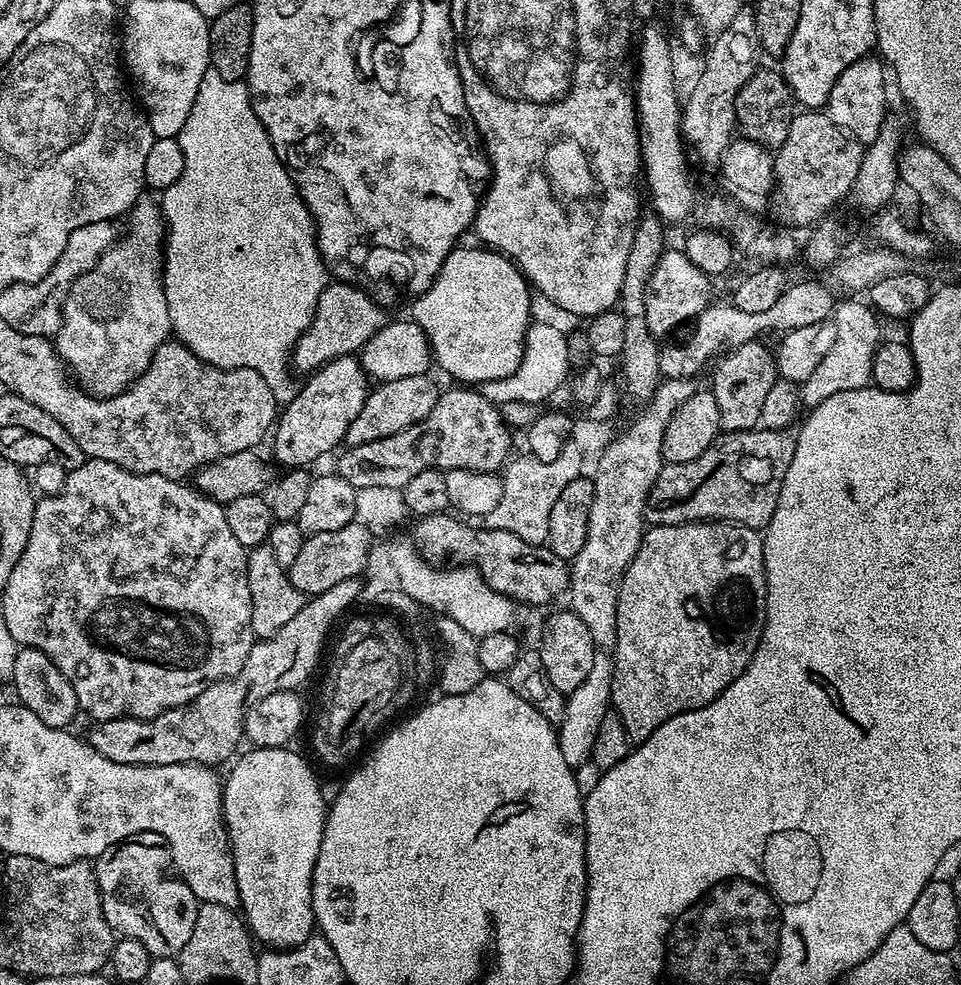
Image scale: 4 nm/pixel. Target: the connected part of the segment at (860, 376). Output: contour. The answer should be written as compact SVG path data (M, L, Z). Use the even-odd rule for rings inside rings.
M848 299L852 300L839 301L830 317L832 325L836 327L834 346L830 346L818 366L814 366L814 374L810 374L808 381L800 385L800 402L805 409L816 408L826 402L826 398L834 398L834 394L839 392L867 388L872 384L872 359L882 343L879 324L881 321L863 299Z

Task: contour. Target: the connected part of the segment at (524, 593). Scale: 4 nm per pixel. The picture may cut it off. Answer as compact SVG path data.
M448 512L423 517L417 524L420 525L410 536L425 561L435 566L449 562L456 566L474 566L493 591L500 592L517 605L548 604L555 596L563 597L567 593L569 561L558 558L558 554L544 544L531 544L506 530L483 526L471 528L468 525L471 523Z

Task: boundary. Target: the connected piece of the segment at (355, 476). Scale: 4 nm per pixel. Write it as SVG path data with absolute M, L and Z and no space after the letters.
M452 386L441 391L434 410L398 434L370 442L353 444L339 453L338 474L356 489L394 487L403 490L406 482L422 470L478 470L499 473L510 459L513 429L504 420L504 413L479 390L468 386Z

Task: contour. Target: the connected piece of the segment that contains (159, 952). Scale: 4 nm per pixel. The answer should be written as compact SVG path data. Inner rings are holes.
M139 832L124 843L108 848L95 861L96 881L100 886L102 910L106 914L106 922L110 922L113 932L121 937L137 940L150 950L150 954L157 956L179 957L182 946L186 946L190 934L194 930L194 918L198 901L190 890L190 886L181 880L174 871L172 850L162 834L153 832Z

